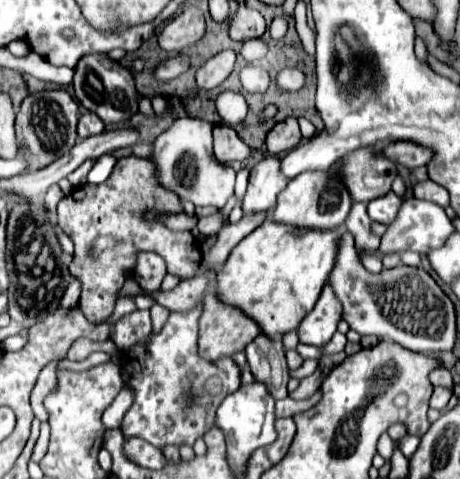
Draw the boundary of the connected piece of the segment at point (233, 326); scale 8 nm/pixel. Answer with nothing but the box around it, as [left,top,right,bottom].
[198,293,260,361]

